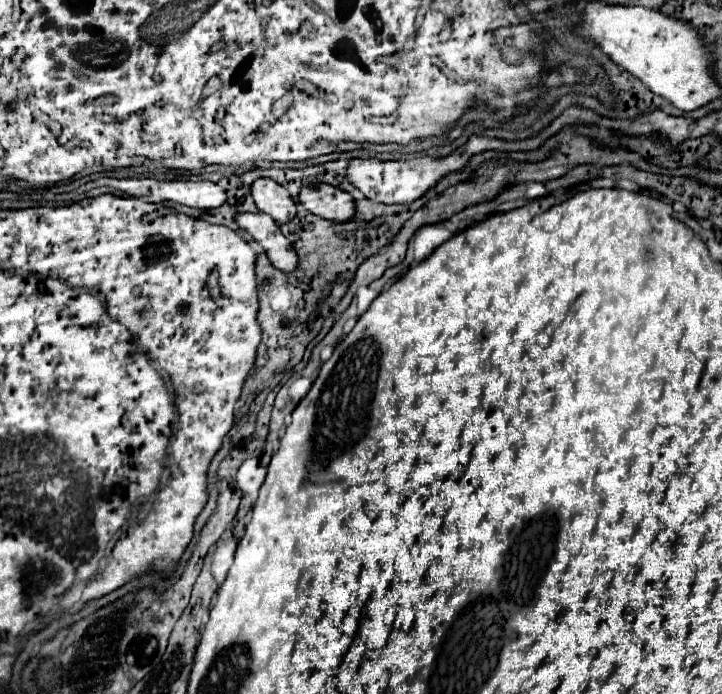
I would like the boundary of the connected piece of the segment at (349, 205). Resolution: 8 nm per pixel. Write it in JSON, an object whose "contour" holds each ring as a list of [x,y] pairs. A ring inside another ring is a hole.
{"contour":[[[330,184],[304,186],[300,202],[308,212],[332,222],[348,222],[352,220],[352,214],[356,214],[356,200],[348,192]]]}

